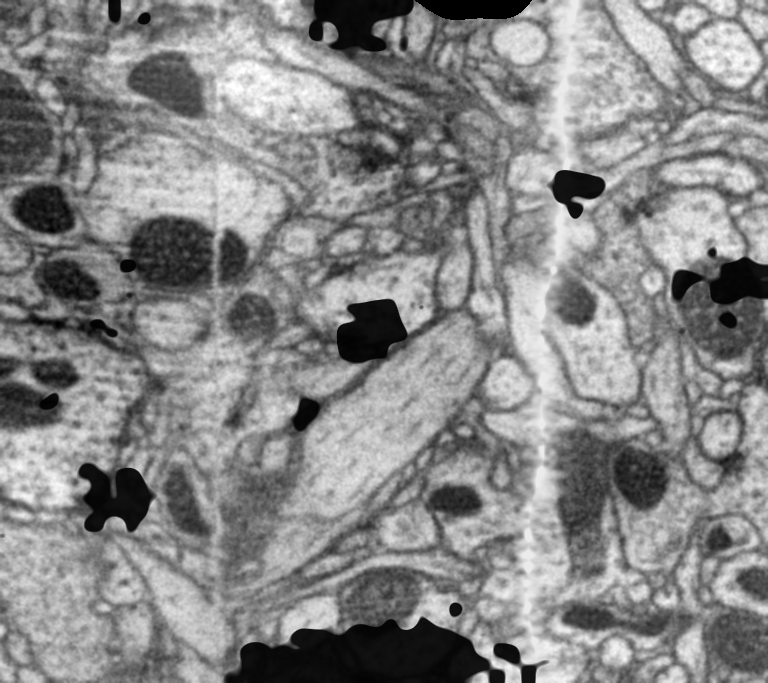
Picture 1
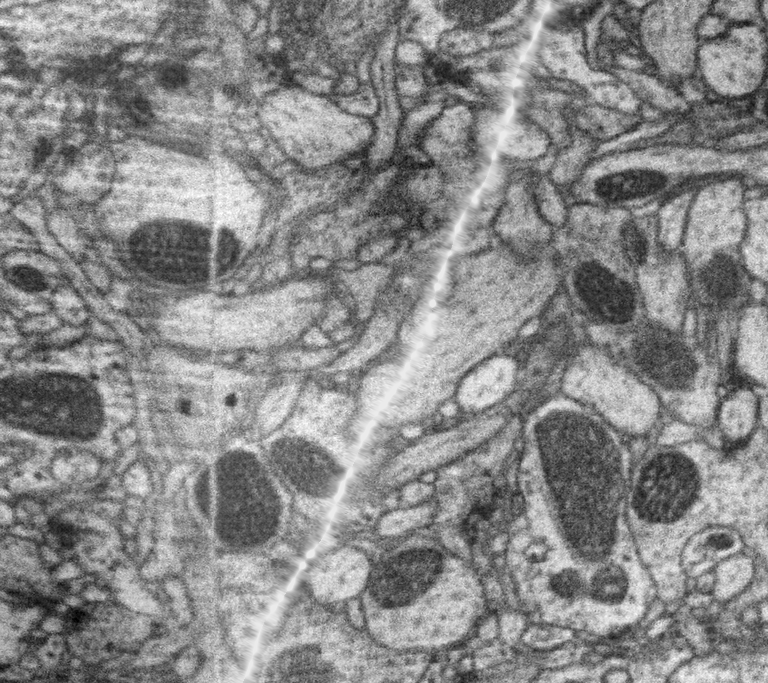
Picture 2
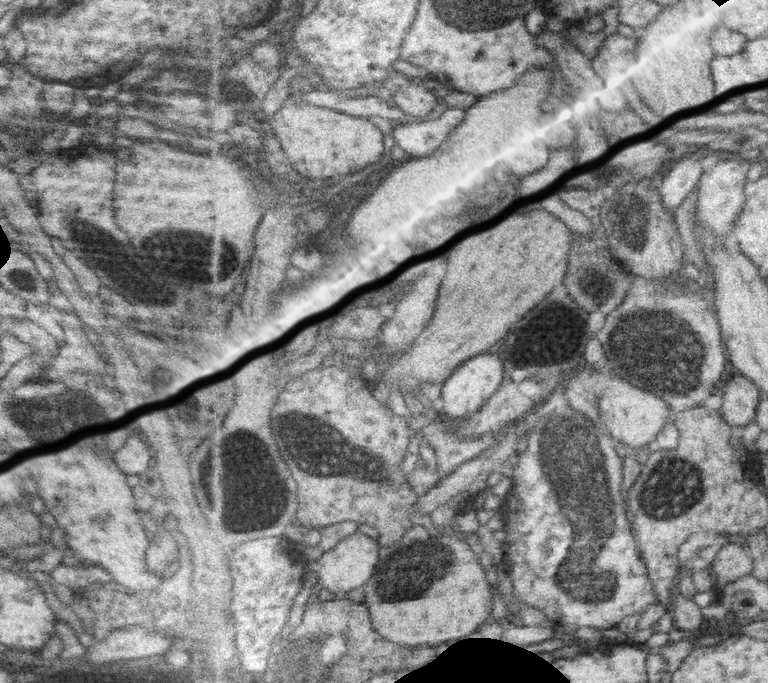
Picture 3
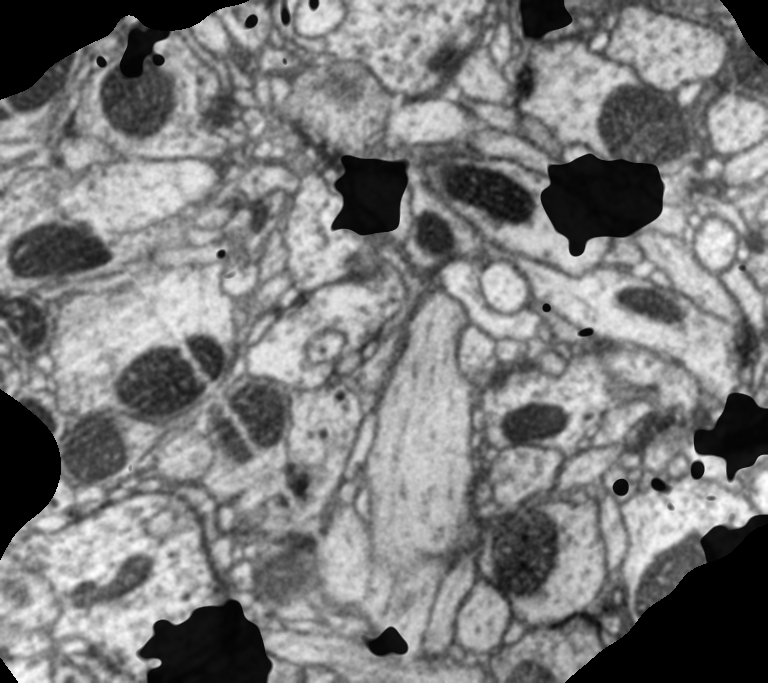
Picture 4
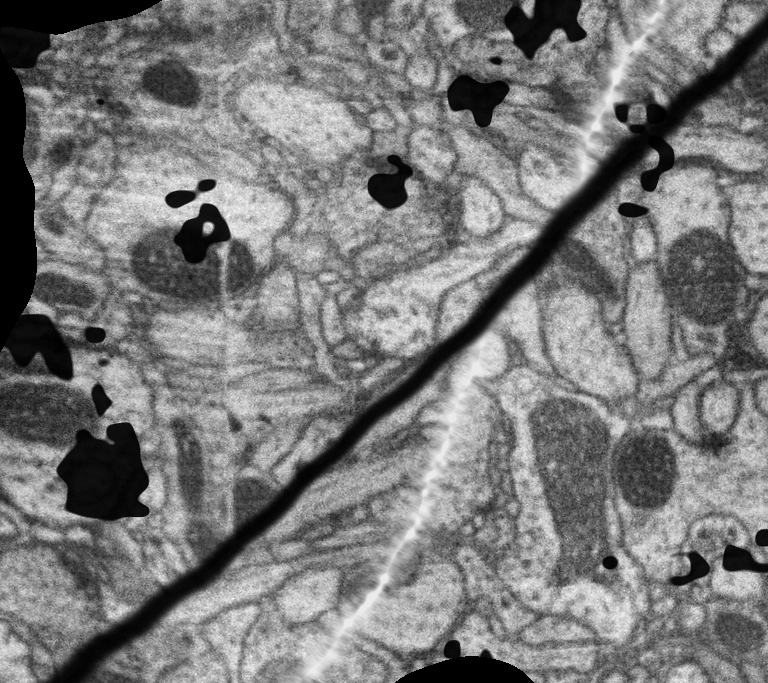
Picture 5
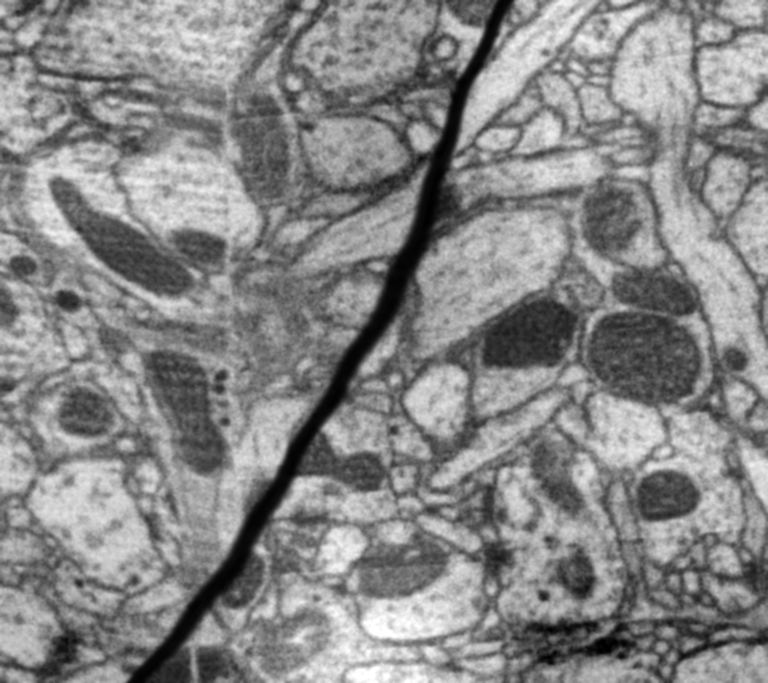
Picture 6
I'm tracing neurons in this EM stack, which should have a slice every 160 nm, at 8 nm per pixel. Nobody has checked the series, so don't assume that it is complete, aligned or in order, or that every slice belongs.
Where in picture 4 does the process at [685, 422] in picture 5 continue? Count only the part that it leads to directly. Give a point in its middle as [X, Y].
[752, 299]

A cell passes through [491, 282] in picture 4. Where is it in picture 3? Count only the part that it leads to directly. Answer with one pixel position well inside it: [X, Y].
[479, 379]

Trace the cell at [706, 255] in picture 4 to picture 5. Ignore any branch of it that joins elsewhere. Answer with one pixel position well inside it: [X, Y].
[720, 403]

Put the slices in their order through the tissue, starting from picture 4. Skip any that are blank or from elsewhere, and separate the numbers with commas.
4, 1, 5, 2, 3, 6

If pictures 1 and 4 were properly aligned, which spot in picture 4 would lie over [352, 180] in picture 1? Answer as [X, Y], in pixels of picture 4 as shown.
[258, 222]

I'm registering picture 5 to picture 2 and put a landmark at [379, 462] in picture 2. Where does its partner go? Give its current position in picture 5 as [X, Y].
[358, 462]

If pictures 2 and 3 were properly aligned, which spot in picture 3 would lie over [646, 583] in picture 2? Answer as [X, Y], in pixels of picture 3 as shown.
[646, 582]

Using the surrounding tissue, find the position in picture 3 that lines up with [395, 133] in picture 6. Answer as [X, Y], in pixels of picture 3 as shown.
[376, 135]

